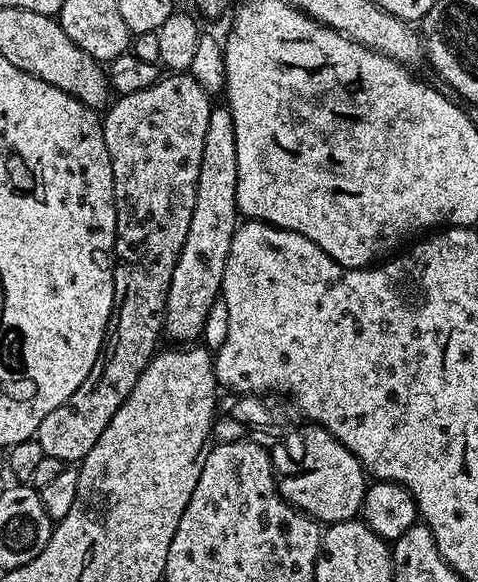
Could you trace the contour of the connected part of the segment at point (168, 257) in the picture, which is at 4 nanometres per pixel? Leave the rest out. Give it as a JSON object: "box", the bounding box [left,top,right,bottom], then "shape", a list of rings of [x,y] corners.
{"box":[34,73,213,465],"shape":[[[168,73],[150,85],[150,89],[138,89],[138,93],[119,96],[103,112],[104,140],[112,162],[112,184],[116,198],[112,316],[108,322],[108,334],[104,336],[104,348],[96,359],[94,369],[90,369],[86,381],[82,381],[82,385],[78,385],[78,389],[74,389],[74,393],[70,393],[70,397],[58,405],[58,409],[54,409],[54,413],[44,418],[34,436],[41,443],[45,455],[58,457],[66,465],[79,464],[86,453],[94,449],[98,437],[102,437],[102,429],[110,425],[110,417],[114,417],[122,401],[130,397],[138,377],[158,350],[156,342],[162,339],[170,277],[174,277],[174,265],[178,265],[178,257],[190,229],[190,217],[194,213],[202,145],[206,141],[206,125],[210,125],[213,106],[208,92],[198,85],[198,81],[194,81],[191,73]]]}

